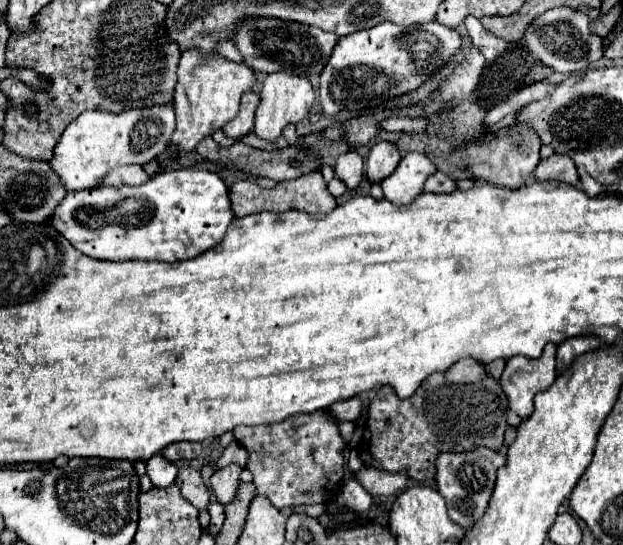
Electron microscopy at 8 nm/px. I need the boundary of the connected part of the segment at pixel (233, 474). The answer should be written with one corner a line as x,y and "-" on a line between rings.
230,463
212,475
210,487
214,489
214,493
222,505
230,503
232,497
236,495
236,487
240,485
240,471
242,471
242,467
238,463

